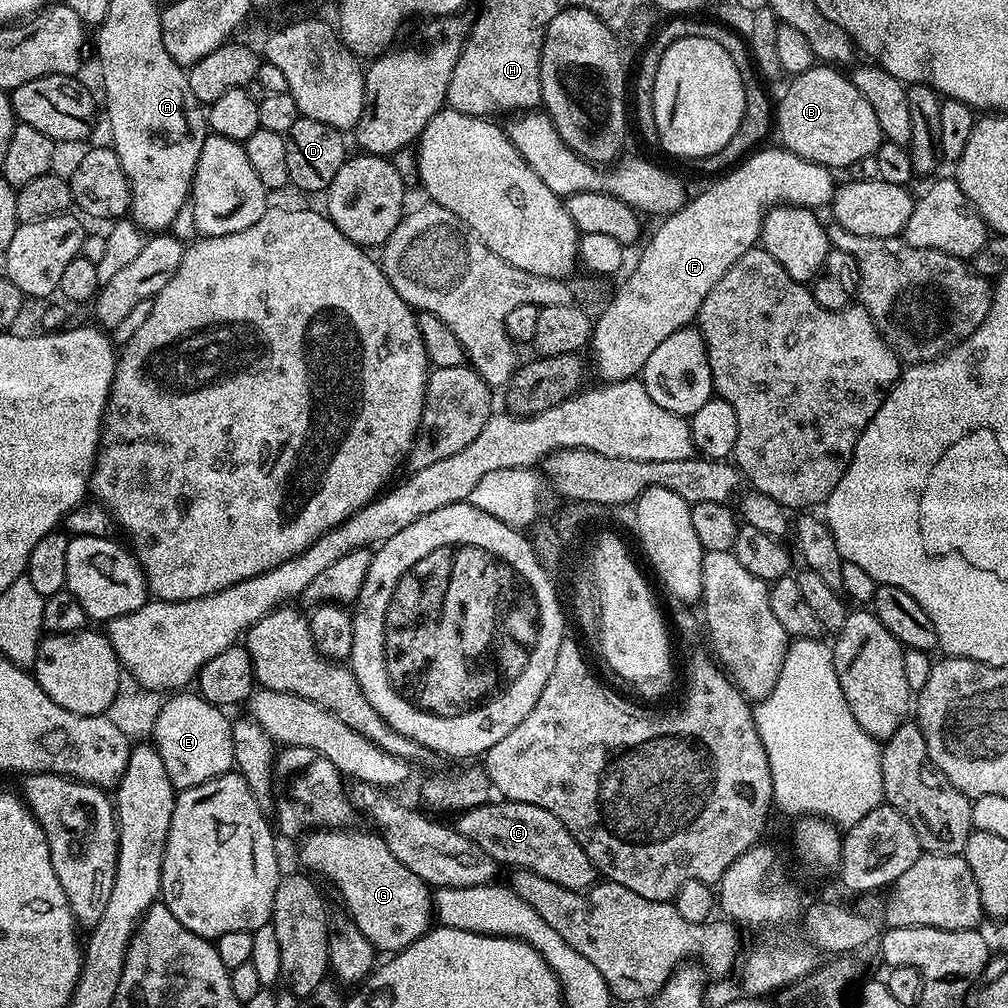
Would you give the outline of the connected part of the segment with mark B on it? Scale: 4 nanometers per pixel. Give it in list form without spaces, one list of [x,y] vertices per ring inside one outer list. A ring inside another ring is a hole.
[[[817,63],[810,70],[791,77],[787,81],[788,89],[780,96],[780,104],[778,100],[774,108],[774,132],[775,135],[780,135],[779,143],[802,159],[833,170],[846,170],[850,162],[874,156],[882,143],[878,117],[875,116],[870,102],[866,102],[858,86],[854,86],[851,79],[840,72],[843,71],[839,67]]]

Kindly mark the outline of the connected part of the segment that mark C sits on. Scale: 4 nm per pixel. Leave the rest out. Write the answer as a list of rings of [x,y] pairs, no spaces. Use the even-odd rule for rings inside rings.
[[[503,798],[497,801],[497,804],[487,802],[461,811],[455,817],[455,829],[476,843],[497,865],[516,864],[512,866],[577,890],[587,890],[597,883],[598,869],[586,858],[584,847],[550,810]]]

